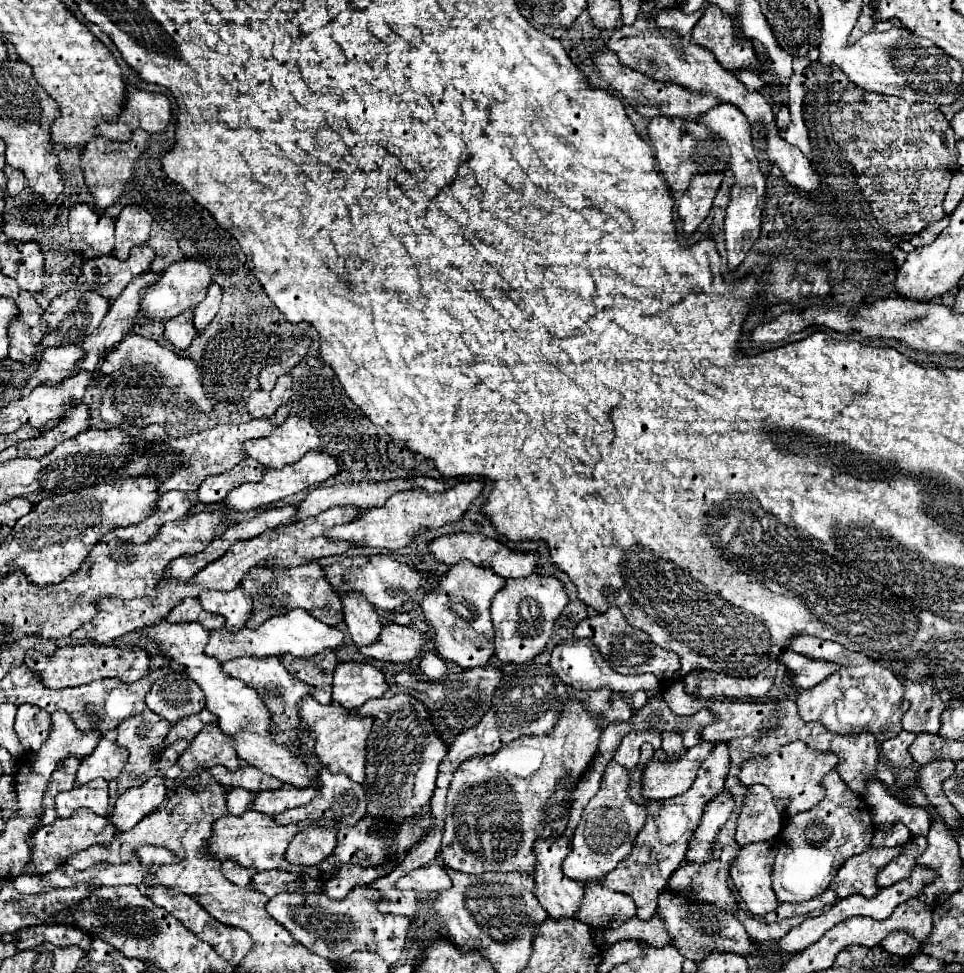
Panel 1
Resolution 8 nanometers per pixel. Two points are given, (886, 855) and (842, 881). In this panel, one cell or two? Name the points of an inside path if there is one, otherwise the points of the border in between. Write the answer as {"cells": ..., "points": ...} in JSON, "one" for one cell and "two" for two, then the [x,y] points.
{"cells":"one","points":[[866,856],[853,865]]}

